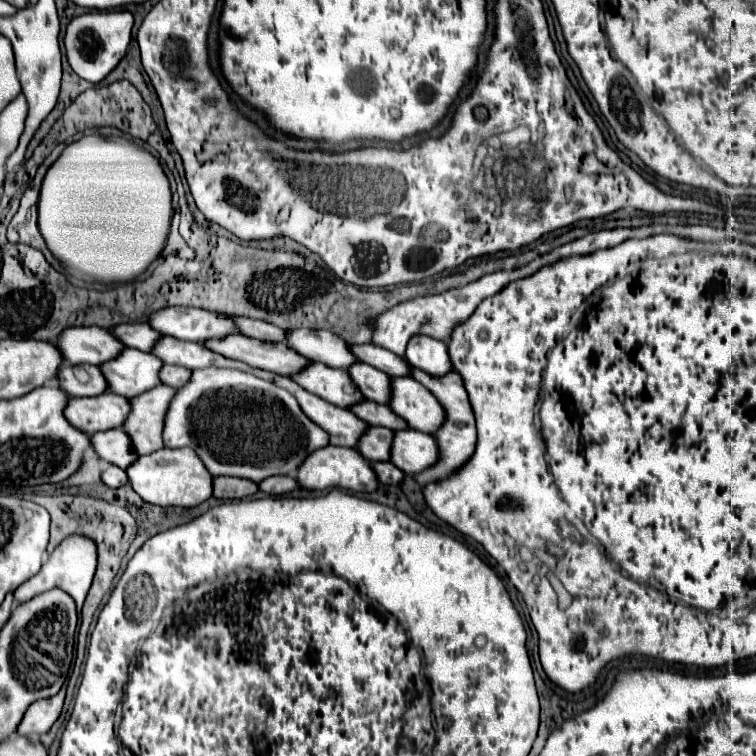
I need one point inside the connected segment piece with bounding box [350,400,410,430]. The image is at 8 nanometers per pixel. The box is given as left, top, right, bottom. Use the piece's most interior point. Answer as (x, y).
(376, 414)

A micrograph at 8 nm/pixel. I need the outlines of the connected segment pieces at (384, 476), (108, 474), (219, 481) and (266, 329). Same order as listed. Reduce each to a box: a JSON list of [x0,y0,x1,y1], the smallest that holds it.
[[372,462,404,484],[102,466,128,488],[214,476,258,500],[236,318,286,342]]

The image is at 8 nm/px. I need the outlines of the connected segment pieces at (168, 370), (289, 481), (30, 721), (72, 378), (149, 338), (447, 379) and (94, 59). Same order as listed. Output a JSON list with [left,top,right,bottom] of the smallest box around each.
[[160,364,192,388],[260,476,298,494],[18,681,67,734],[58,366,108,396],[110,324,162,352],[412,368,476,486],[66,10,134,82]]

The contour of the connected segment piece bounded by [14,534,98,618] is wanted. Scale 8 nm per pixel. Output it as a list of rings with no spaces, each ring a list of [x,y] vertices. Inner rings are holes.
[[[72,534],[72,536],[66,536],[64,542],[60,542],[52,554],[48,556],[48,560],[42,564],[40,572],[32,578],[28,578],[24,584],[20,584],[20,588],[16,588],[14,592],[14,598],[18,602],[24,602],[24,600],[30,600],[32,596],[48,590],[48,588],[62,588],[64,592],[68,592],[74,600],[76,600],[76,608],[80,618],[80,611],[84,604],[84,598],[88,594],[88,588],[92,584],[92,578],[94,578],[94,572],[96,572],[96,558],[98,558],[98,552],[96,552],[96,542],[84,534]]]

